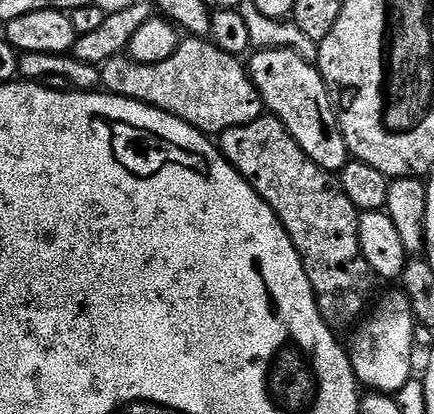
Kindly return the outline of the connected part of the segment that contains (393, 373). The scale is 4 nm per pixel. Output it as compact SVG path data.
M404 291L387 295L377 306L371 320L362 321L349 345L349 361L358 383L374 392L400 393L413 372L413 350L417 348L417 323Z

